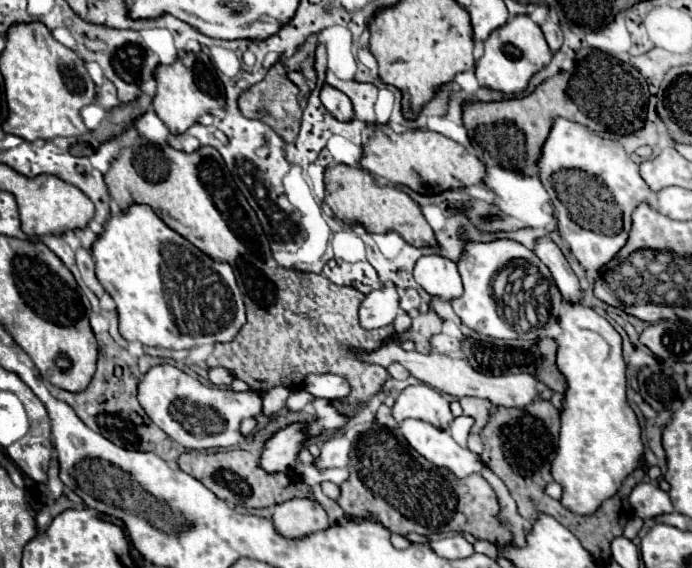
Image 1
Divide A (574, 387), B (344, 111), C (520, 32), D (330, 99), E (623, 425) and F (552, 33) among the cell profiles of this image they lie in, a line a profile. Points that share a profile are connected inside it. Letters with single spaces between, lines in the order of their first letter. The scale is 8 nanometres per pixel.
A E
B D
C
F

